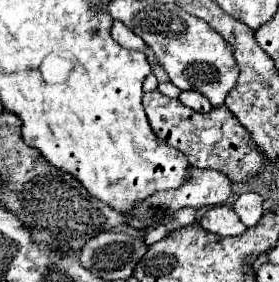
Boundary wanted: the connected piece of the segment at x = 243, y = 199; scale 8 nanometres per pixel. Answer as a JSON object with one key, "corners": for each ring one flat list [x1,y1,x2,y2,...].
{"corners":[[245,192,245,194,241,194,237,200,235,200,235,204,233,204,233,210,239,214,239,218,241,218,241,222,247,226,247,228,251,228,251,226,255,226,259,220,261,220,261,216,263,216,263,198,261,198,261,194,257,194,257,192]]}

